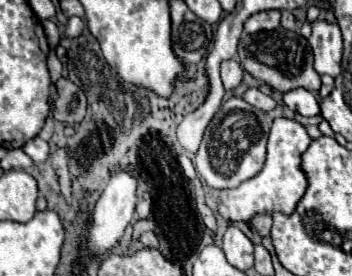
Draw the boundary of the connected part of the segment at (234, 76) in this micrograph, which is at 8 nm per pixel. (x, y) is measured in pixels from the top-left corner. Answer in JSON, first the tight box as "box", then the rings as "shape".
{"box":[222,59,244,91],"shape":[[[234,59],[224,61],[224,65],[222,65],[222,83],[224,83],[226,91],[236,89],[240,85],[240,81],[242,81],[242,75],[244,75],[244,71],[242,71],[238,61],[234,61]]]}

